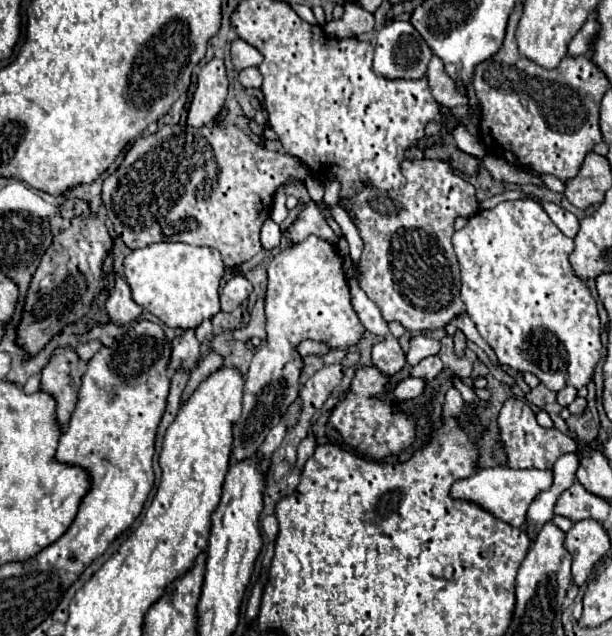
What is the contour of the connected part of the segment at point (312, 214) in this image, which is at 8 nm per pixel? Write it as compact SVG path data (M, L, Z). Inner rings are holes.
M314 200L306 202L306 204L300 208L296 220L294 220L292 226L286 230L286 238L288 238L290 244L302 242L302 240L306 240L310 234L314 234L314 236L318 236L318 238L322 238L322 240L326 240L326 242L330 242L330 244L334 244L334 246L338 244L338 236L336 236L336 234L332 232L332 228L328 226L322 208L326 208L326 204L324 204L324 202L322 202L322 204L316 204Z

